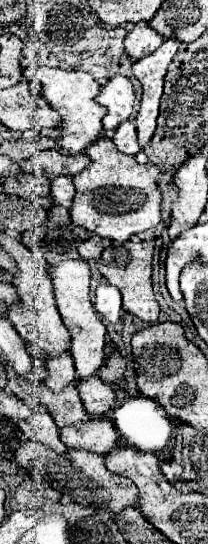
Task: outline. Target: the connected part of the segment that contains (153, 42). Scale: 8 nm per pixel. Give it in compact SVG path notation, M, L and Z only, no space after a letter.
M140 21L134 25L134 29L126 35L124 39L124 47L126 47L126 53L132 57L132 59L140 59L152 51L156 51L160 45L164 43L164 37L152 29L148 25L148 21Z

